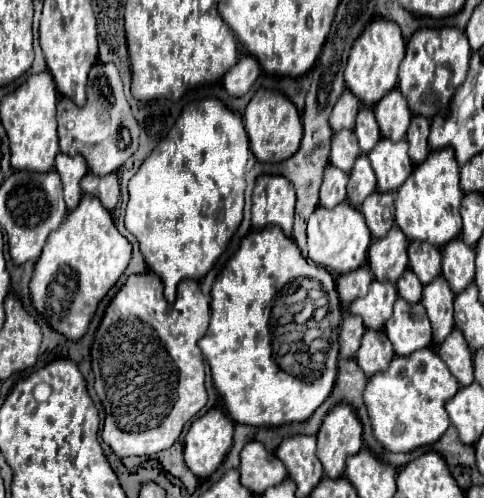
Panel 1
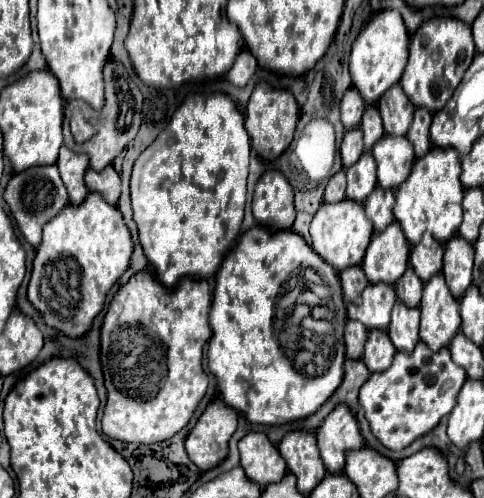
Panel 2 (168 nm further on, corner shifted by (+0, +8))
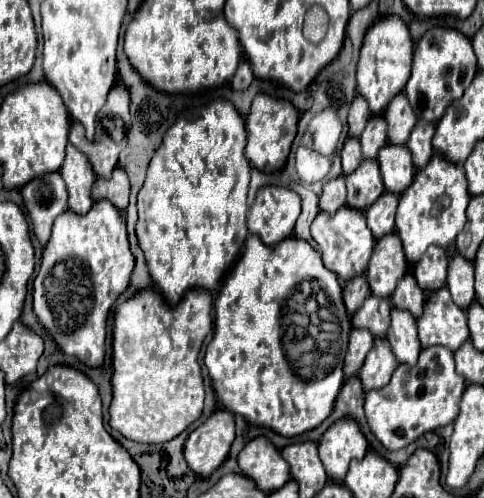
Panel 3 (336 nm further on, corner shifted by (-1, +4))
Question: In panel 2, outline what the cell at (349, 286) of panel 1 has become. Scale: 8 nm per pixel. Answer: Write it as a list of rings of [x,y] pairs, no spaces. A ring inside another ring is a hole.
[[[350,266],[340,272],[340,284],[344,292],[344,300],[352,302],[360,298],[360,292],[368,286],[368,278],[362,270],[362,266]]]

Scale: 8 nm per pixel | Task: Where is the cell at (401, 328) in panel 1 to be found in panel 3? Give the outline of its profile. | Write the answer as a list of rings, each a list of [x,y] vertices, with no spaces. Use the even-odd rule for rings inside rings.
[[[399,308],[391,310],[391,326],[387,332],[387,340],[393,348],[395,358],[401,364],[413,366],[417,362],[421,346],[417,340],[417,322],[409,312]]]

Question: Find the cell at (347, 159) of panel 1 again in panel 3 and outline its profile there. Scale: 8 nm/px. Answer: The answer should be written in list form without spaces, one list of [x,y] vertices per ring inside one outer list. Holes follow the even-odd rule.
[[[347,138],[341,150],[341,162],[343,162],[343,174],[351,174],[357,170],[357,166],[361,164],[363,154],[361,154],[361,144],[357,138]]]

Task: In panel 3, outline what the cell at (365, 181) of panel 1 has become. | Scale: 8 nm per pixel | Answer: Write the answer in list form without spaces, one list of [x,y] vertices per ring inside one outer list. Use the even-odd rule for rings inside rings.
[[[363,160],[361,166],[353,174],[345,176],[345,182],[347,182],[347,206],[349,208],[359,208],[361,212],[365,212],[363,208],[369,208],[383,194],[383,190],[385,190],[377,160]]]

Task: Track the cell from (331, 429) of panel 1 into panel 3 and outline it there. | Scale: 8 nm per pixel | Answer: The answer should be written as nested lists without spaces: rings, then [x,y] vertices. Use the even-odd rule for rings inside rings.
[[[337,420],[319,442],[319,458],[333,482],[343,482],[349,462],[363,460],[367,440],[355,420]]]

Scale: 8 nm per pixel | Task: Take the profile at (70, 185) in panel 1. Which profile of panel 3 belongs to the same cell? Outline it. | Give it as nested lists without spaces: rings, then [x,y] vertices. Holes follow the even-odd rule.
[[[67,144],[67,156],[59,174],[63,176],[69,192],[69,210],[77,214],[87,214],[93,206],[91,186],[95,182],[95,172],[85,154],[79,152],[73,144]]]

